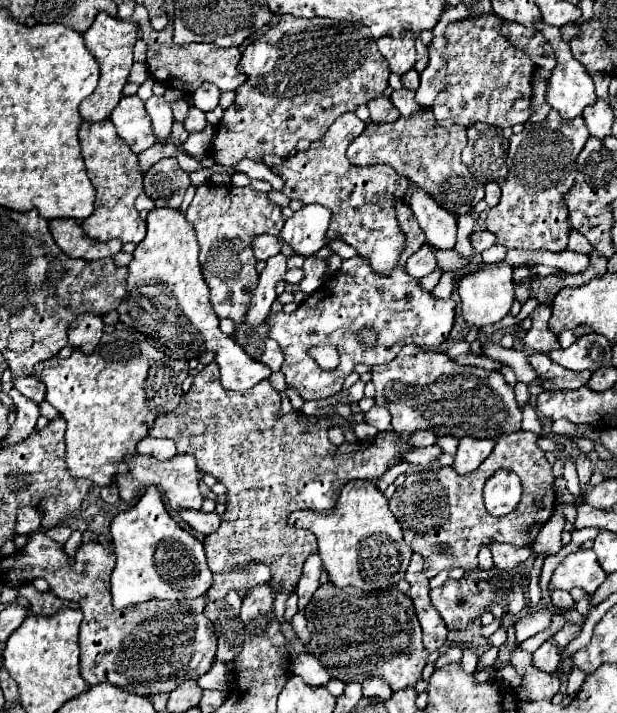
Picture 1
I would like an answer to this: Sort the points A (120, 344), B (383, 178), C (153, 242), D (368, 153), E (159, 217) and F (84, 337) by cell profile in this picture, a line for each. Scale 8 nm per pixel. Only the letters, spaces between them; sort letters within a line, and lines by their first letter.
A
B
C E
D
F

